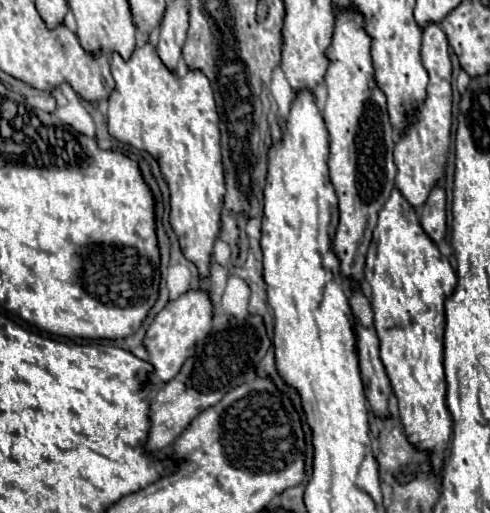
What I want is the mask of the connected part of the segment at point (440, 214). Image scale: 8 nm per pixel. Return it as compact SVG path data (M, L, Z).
M441 186L433 188L431 196L427 198L425 206L417 210L419 222L427 236L435 242L441 244L445 238L445 190Z

